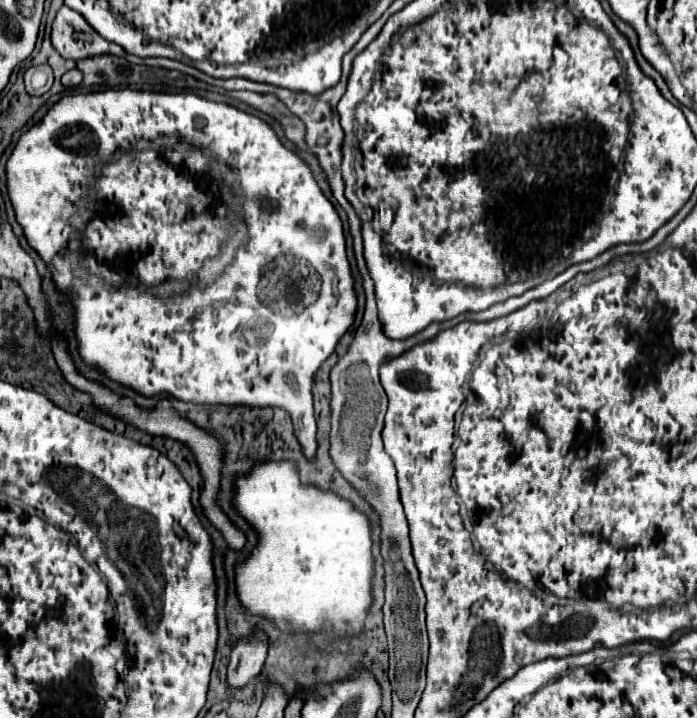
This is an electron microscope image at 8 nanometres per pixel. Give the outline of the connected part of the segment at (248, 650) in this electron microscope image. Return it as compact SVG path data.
M265 636L239 640L231 652L231 660L227 666L227 686L231 690L247 686L247 682L255 680L261 674L265 658L267 658Z

